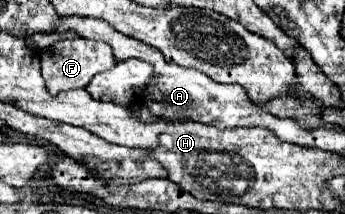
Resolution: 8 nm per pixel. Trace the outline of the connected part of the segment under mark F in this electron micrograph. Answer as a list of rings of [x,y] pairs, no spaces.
[[[82,37],[74,41],[54,43],[52,47],[40,53],[40,59],[42,59],[42,75],[46,79],[46,89],[50,91],[50,95],[58,95],[60,91],[68,91],[68,89],[84,89],[94,75],[116,67],[116,59],[112,57],[108,43],[88,41]]]

